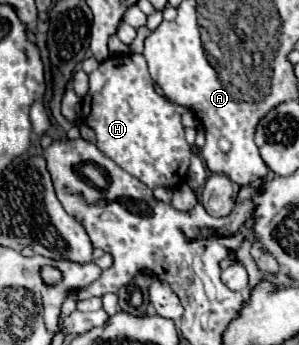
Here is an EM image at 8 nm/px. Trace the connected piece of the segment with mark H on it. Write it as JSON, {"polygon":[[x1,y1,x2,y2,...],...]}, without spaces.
{"polygon":[[142,54,110,56,100,62,100,66,90,74,90,90,82,100,84,122,96,132,96,146,114,160,122,170,142,180,148,188,170,188,170,178,174,184,180,184,190,166,190,146,184,138,184,126,180,122,184,108,158,96,152,88,152,78]]}

